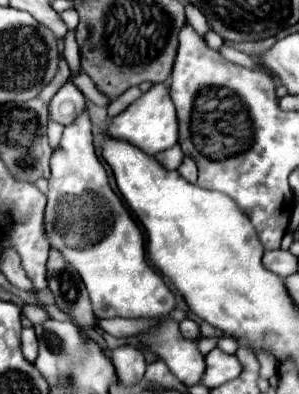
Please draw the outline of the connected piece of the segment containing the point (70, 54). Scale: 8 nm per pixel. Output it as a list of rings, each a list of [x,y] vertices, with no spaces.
[[[69,32],[69,38],[65,38],[63,56],[65,56],[65,60],[69,64],[69,70],[71,70],[69,80],[73,80],[79,74],[79,70],[81,70],[81,66],[79,66],[79,48],[77,48],[77,42],[75,42],[75,32]]]

